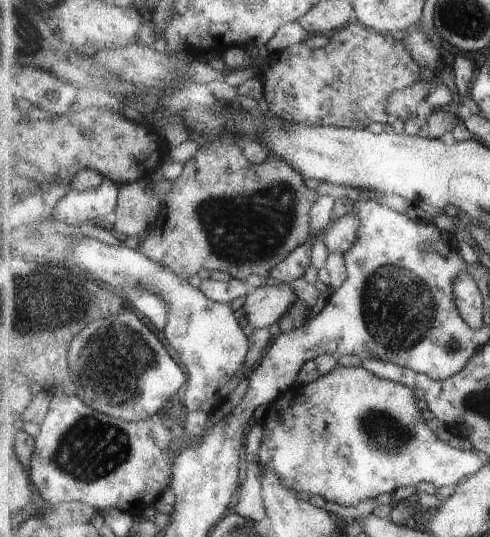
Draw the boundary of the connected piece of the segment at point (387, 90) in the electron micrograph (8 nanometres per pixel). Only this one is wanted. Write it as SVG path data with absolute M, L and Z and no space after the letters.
M356 20L332 32L329 39L328 44L317 49L304 42L289 45L275 56L275 63L262 78L263 97L268 109L276 117L305 125L366 129L372 122L380 122L387 128L392 120L387 113L388 99L396 91L414 84L420 78L421 66L400 39L396 40Z

